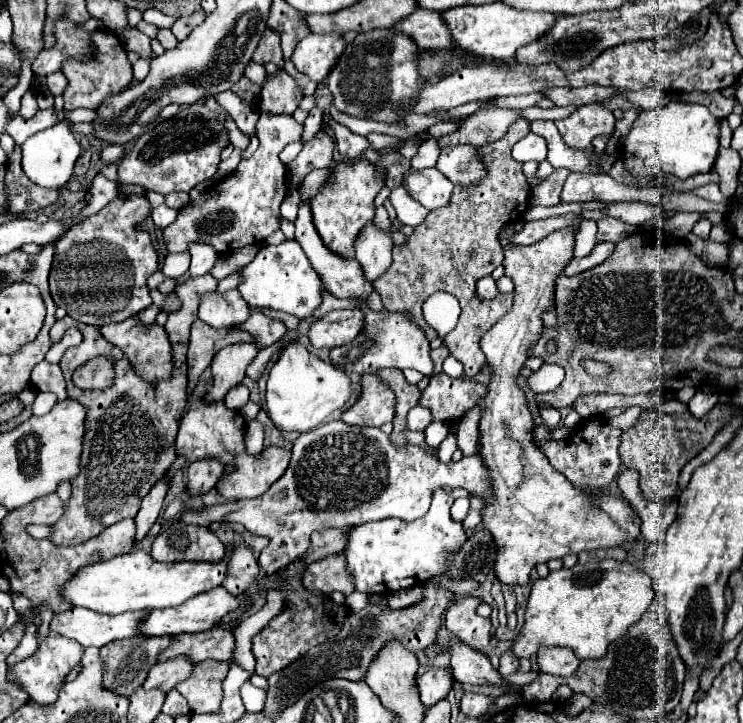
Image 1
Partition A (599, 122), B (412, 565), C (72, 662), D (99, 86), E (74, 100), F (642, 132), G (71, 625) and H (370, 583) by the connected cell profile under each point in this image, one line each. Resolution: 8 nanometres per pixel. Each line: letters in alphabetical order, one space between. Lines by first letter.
A
B H
C
D E
F
G

